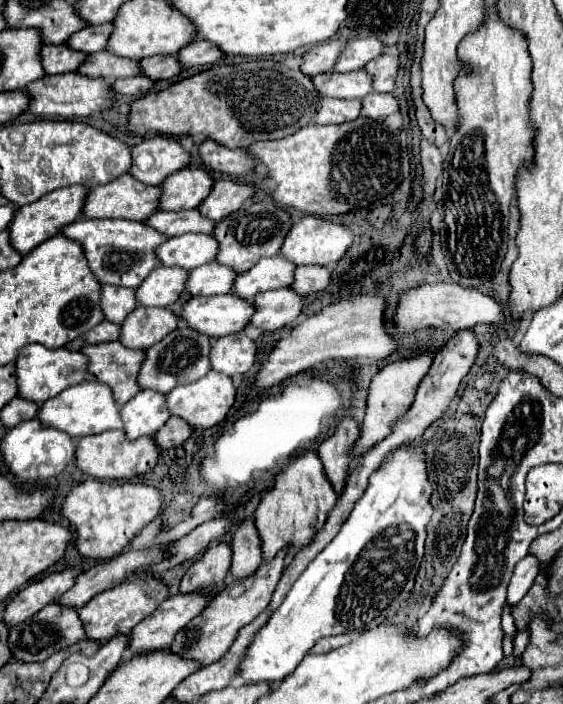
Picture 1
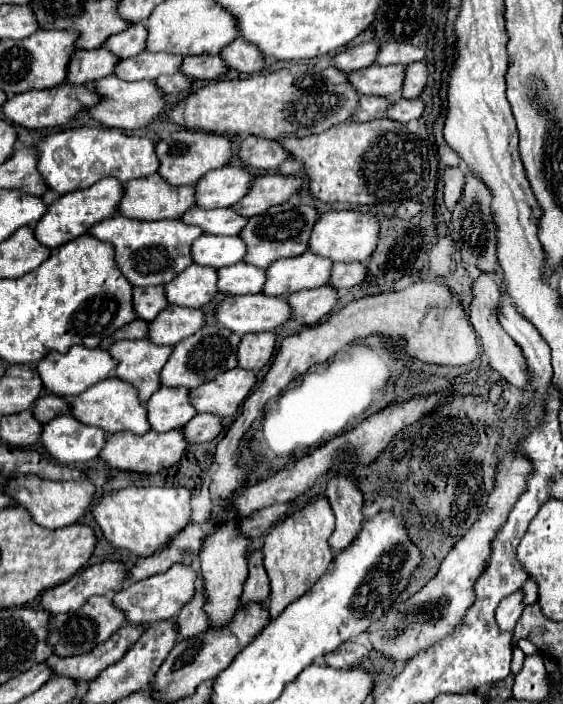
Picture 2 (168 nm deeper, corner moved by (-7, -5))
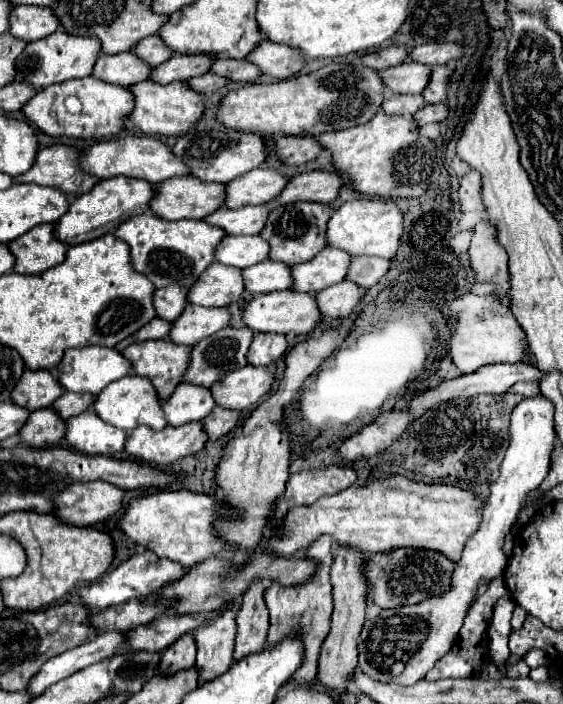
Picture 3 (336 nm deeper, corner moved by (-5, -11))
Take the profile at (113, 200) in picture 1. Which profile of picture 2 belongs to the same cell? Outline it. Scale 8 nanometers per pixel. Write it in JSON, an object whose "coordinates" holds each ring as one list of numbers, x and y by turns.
{"coordinates":[[150,174,144,178,136,178,122,186,122,200,118,204,118,212,124,218,136,220,174,220,180,218,186,210,194,206,194,186,170,186,158,174]]}

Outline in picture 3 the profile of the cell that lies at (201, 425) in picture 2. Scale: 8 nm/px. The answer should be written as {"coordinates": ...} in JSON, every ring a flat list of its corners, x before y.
{"coordinates":[[214,408,210,416,206,416,202,420,208,436,212,440,218,440,222,436,226,436,228,432,232,432,236,428,236,424,240,422,242,418,242,412,238,410,232,410,232,408]]}

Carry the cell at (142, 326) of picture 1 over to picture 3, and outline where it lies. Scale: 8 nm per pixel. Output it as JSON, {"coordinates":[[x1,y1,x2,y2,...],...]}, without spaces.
{"coordinates":[[188,304,178,320,172,322,170,340,184,346,194,346,198,340,212,336,214,332,226,328,230,324,228,308,204,308,196,304]]}

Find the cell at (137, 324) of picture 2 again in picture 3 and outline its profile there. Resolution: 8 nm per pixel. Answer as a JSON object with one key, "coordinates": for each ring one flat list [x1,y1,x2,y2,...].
{"coordinates":[[154,318,154,320,150,320,150,324,142,326,134,336,136,336,138,342,142,342,142,340,154,340,154,338,166,338,168,332,170,332,170,328,172,328,172,322,166,322,162,318]]}

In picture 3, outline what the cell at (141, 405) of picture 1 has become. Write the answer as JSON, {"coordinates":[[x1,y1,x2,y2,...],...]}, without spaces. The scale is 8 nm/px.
{"coordinates":[[180,384,176,388,176,392,164,402,164,412,168,418,170,426,180,426,180,424,188,424,194,420,204,420,212,410,214,410,214,398,210,396,210,388,198,388,196,384]]}

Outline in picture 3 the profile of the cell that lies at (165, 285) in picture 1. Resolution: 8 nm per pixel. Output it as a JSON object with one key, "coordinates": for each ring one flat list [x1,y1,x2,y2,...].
{"coordinates":[[214,262,190,290,188,300,200,306,228,306,238,302,242,292,242,270]]}

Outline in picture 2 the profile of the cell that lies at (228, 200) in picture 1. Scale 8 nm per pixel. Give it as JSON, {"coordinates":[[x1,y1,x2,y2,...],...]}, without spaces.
{"coordinates":[[266,174,258,176,256,182,252,182,252,190,234,206,234,210,240,210,244,218,262,214,270,206,286,202,292,194,296,194,304,186,302,178,292,176,280,176,280,174]]}

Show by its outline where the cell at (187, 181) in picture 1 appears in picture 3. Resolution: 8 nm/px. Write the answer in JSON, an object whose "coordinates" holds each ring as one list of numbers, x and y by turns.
{"coordinates":[[256,168,226,184,226,208,268,204,288,182,290,178,274,168]]}

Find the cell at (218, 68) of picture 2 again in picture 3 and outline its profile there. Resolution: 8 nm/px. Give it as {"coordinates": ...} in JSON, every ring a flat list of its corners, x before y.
{"coordinates":[[216,60,212,72,226,76,232,82,254,82,262,74,260,68,248,60]]}

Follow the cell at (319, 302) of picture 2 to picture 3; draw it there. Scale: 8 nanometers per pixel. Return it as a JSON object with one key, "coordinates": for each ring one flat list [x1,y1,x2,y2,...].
{"coordinates":[[342,280,340,284,320,290,316,294,316,302,318,302,318,308,326,320,344,318,362,302,366,292,368,290,362,288,360,284,354,284,350,280]]}

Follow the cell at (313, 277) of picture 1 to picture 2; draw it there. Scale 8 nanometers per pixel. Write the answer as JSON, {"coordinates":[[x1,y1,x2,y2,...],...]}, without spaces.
{"coordinates":[[338,262,332,268,328,286,332,286,334,290,346,290,352,288,356,284,360,284,366,276,366,266,362,262]]}

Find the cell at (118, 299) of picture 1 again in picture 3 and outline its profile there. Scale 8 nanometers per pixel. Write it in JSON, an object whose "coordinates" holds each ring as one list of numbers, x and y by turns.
{"coordinates":[[178,284,160,288,154,292,154,308,158,318,174,322,188,304,188,288,178,288]]}

